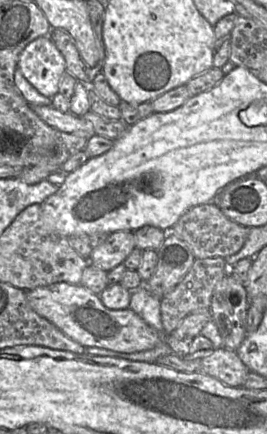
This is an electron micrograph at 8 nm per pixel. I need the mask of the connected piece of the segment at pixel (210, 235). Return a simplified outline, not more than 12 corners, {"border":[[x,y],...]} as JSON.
{"border":[[215,203],[172,227],[197,258],[227,258],[248,234]]}

